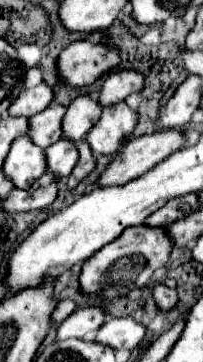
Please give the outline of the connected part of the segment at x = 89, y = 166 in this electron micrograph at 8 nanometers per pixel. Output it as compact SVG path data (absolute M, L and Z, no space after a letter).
M79 141L77 143L79 147L79 163L75 165L75 171L71 171L71 175L67 177L67 187L69 189L75 189L95 167L97 167L97 161L91 153L91 147L87 141Z

